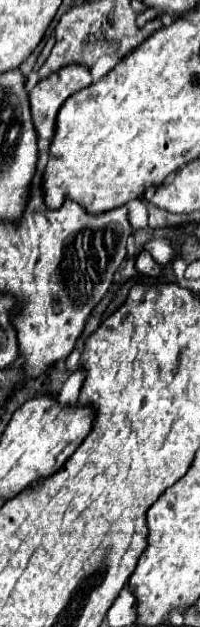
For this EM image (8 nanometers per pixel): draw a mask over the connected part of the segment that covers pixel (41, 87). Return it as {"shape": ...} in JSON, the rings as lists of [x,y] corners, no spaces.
{"shape":[[[77,63],[77,65],[67,65],[47,79],[41,79],[29,93],[31,101],[31,113],[33,113],[33,123],[41,139],[49,141],[55,133],[55,121],[61,105],[77,93],[79,89],[87,87],[93,83],[89,67]]]}

